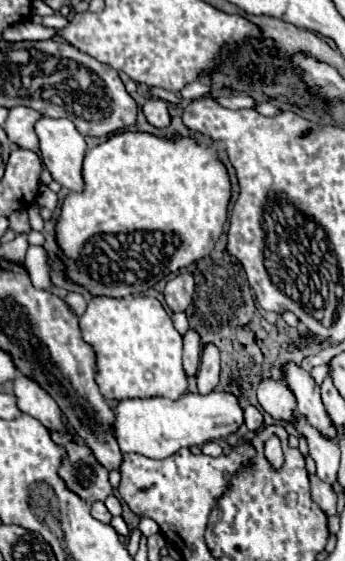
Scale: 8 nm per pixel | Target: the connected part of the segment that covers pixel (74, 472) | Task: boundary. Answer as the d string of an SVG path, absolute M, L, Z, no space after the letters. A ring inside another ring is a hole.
M52 433L52 439L64 445L68 451L68 457L62 461L58 473L76 495L80 495L86 503L104 501L108 495L112 495L108 471L94 459L86 445L72 443L66 433Z

